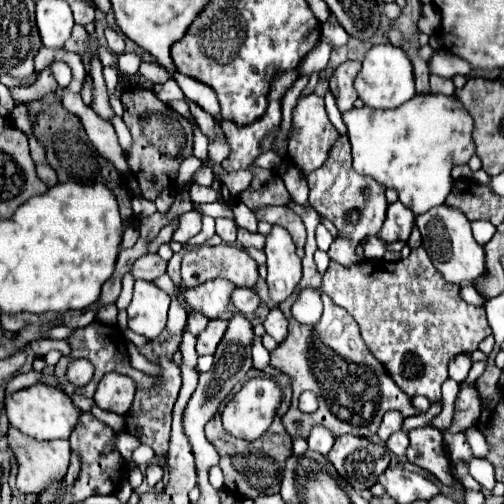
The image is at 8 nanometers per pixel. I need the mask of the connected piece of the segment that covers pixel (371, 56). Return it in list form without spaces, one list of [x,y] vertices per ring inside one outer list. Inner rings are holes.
[[[392,44],[372,46],[366,52],[362,68],[360,68],[360,72],[354,80],[354,88],[358,92],[358,98],[370,108],[392,110],[392,108],[398,108],[404,102],[408,102],[416,94],[414,74],[412,74],[412,64],[410,64],[408,54],[402,48],[396,48]]]

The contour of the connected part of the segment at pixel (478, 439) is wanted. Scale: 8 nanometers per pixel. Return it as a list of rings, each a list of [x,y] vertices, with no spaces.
[[[470,428],[470,430],[466,430],[464,434],[466,434],[468,444],[472,446],[472,454],[474,454],[476,458],[486,458],[486,454],[488,454],[488,444],[486,444],[484,434],[482,434],[478,428]]]

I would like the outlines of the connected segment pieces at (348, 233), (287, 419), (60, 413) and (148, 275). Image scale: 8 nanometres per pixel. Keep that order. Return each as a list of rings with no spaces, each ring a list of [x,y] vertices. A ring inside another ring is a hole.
[[[344,134],[338,136],[338,140],[334,142],[332,150],[328,152],[328,160],[314,172],[306,174],[306,182],[310,188],[310,204],[312,208],[332,220],[332,224],[340,230],[342,238],[338,238],[338,242],[334,242],[328,250],[330,260],[342,264],[342,266],[352,266],[358,264],[364,258],[356,256],[354,246],[358,242],[362,242],[366,236],[370,234],[378,234],[378,230],[384,224],[384,216],[386,216],[386,196],[384,196],[384,186],[376,180],[372,180],[370,176],[362,176],[352,168],[352,156],[350,156],[350,142]]]
[[[308,238],[306,240],[306,258],[302,258],[304,276],[302,276],[296,292],[292,294],[292,298],[288,298],[280,304],[280,310],[284,312],[284,316],[288,320],[288,336],[270,352],[270,366],[284,370],[296,382],[296,396],[292,398],[290,410],[282,418],[288,434],[292,438],[296,438],[296,436],[306,438],[314,424],[324,424],[326,428],[332,428],[334,436],[352,434],[352,436],[370,438],[376,434],[380,420],[382,420],[384,412],[388,412],[388,410],[398,410],[404,418],[424,414],[422,410],[412,406],[412,400],[408,398],[408,394],[404,394],[394,384],[394,380],[388,376],[388,372],[384,372],[384,366],[362,344],[358,324],[352,320],[352,316],[348,312],[344,312],[344,308],[332,304],[332,300],[326,294],[322,294],[324,314],[316,326],[308,328],[308,326],[298,324],[292,318],[290,308],[298,300],[298,294],[304,288],[318,290],[320,282],[322,282],[322,276],[318,274],[316,264],[312,260],[314,252],[316,252],[316,240]],[[304,390],[312,390],[318,394],[320,408],[314,414],[300,414],[300,410],[298,410],[298,398]]]
[[[34,384],[30,388],[8,394],[4,398],[4,408],[6,408],[10,426],[18,428],[20,432],[24,432],[26,436],[32,436],[36,440],[68,438],[72,428],[76,426],[76,420],[80,414],[80,410],[72,404],[72,400],[66,394],[62,394],[60,390],[56,390],[52,386],[44,386],[44,384]]]
[[[144,254],[130,268],[130,274],[136,280],[154,280],[162,272],[166,272],[166,262],[158,254]]]

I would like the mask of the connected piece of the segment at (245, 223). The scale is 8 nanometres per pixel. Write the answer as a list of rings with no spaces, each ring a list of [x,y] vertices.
[[[236,200],[236,202],[232,202],[232,210],[236,216],[236,224],[240,228],[246,228],[248,232],[258,232],[258,218],[248,206],[244,206],[242,202]]]

